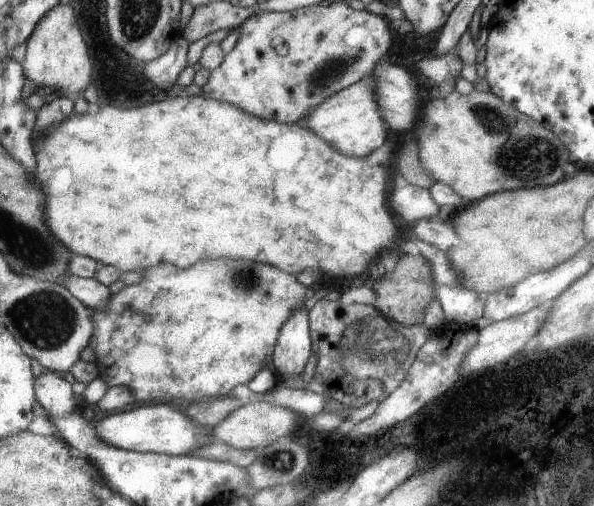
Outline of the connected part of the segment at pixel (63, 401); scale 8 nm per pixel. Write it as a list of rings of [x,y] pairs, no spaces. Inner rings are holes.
[[[43,371],[36,379],[37,401],[46,409],[50,417],[62,418],[76,414],[77,394],[71,389],[71,383],[63,379],[63,375]]]

